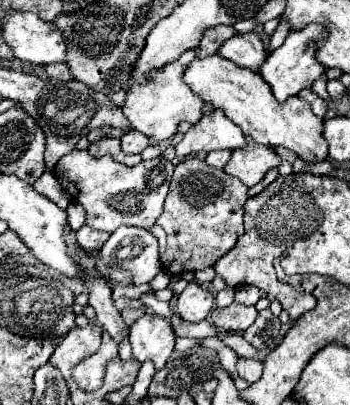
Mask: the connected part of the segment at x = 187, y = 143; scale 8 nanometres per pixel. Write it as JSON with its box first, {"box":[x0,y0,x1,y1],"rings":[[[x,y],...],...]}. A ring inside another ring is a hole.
{"box":[176,109,246,157],"rings":[[[216,109],[214,113],[204,115],[196,125],[192,125],[184,139],[176,145],[176,155],[186,157],[190,153],[198,151],[210,151],[228,149],[230,151],[244,147],[246,139],[238,125],[234,125],[222,109]]]}

